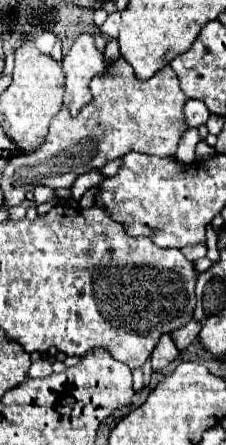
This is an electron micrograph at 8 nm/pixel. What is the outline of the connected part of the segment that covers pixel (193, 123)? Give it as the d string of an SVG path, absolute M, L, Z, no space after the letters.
M187 100L183 110L185 110L185 124L187 124L187 128L197 128L197 126L205 124L207 118L209 118L207 106L203 102L199 102L199 100Z

